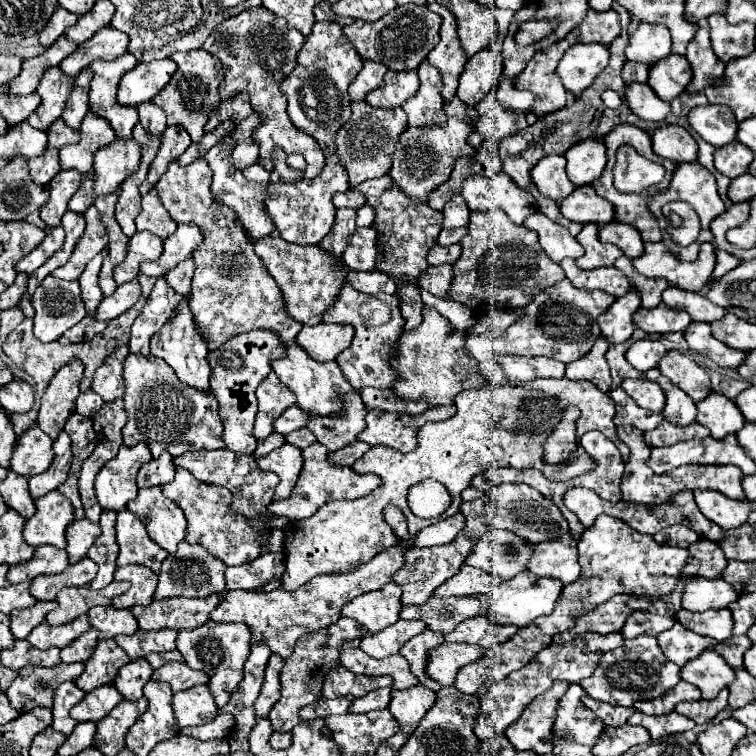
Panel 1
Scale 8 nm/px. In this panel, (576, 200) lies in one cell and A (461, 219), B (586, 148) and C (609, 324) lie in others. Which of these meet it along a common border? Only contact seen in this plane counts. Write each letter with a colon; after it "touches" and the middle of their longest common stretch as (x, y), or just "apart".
A: apart
B: touches (583, 185)
C: apart

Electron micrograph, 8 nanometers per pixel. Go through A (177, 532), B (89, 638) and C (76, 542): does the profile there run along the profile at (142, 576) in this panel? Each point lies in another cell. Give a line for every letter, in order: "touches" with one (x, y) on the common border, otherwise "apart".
A: apart
B: apart
C: apart

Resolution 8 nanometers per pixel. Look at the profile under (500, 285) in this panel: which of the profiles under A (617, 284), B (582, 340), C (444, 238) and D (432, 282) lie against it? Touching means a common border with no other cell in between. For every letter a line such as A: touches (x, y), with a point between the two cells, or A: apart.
A: touches (562, 269)
B: touches (544, 289)
C: touches (464, 236)
D: touches (451, 281)

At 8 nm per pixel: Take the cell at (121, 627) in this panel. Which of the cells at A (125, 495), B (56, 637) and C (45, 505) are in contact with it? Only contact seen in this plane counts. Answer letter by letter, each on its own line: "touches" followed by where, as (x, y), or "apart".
A: apart
B: touches (89, 621)
C: apart

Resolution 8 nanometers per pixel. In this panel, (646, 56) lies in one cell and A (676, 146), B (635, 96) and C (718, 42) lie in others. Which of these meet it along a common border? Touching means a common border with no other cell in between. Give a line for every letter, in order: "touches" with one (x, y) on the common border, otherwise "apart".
A: apart
B: apart
C: apart

